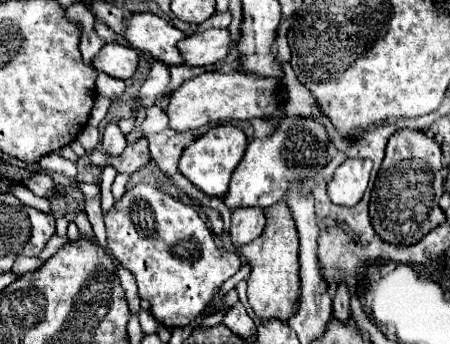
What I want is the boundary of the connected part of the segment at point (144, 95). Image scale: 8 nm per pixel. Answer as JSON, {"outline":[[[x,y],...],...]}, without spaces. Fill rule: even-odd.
{"outline":[[[154,60],[152,70],[146,78],[146,82],[142,84],[138,96],[134,98],[134,106],[132,106],[132,116],[130,116],[130,124],[136,122],[136,112],[140,108],[150,108],[156,100],[156,96],[164,94],[168,86],[168,66],[162,60]]]}

